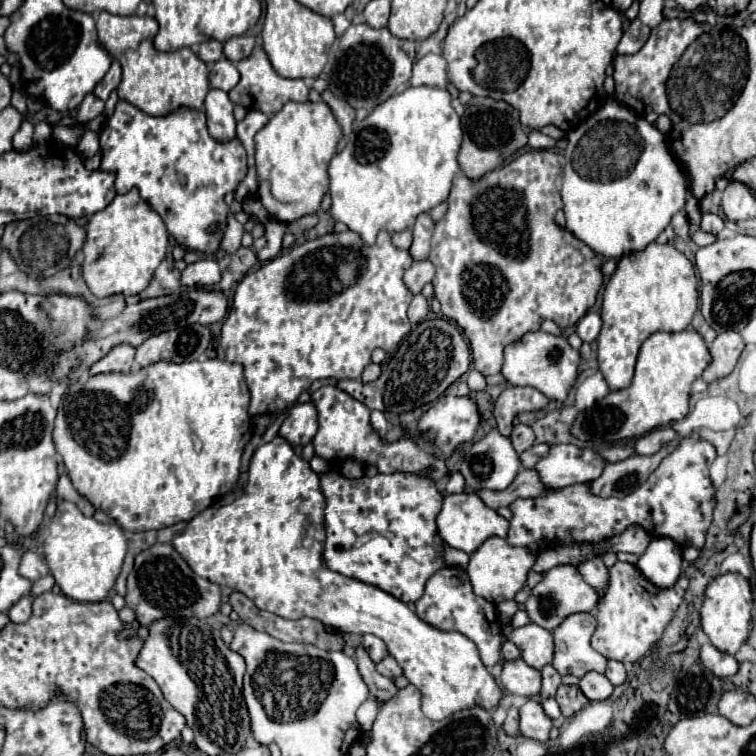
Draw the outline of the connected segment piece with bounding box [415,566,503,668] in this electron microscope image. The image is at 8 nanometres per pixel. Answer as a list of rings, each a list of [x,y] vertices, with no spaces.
[[[449,566],[449,568],[441,568],[439,572],[435,572],[427,580],[425,594],[415,602],[415,612],[423,622],[431,624],[433,628],[443,630],[443,632],[459,632],[467,636],[471,642],[475,642],[481,654],[481,660],[487,668],[499,662],[503,634],[501,634],[499,620],[497,620],[497,608],[493,602],[487,602],[485,598],[477,598],[473,594],[469,586],[469,578],[463,568]]]

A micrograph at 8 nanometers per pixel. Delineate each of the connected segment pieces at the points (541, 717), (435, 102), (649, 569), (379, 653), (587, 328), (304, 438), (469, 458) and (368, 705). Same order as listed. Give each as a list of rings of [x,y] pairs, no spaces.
[[[527,700],[519,708],[519,732],[525,738],[537,740],[537,742],[547,742],[549,740],[549,730],[551,730],[551,720],[545,718],[545,712],[541,710],[541,704],[537,700]]]
[[[409,86],[401,94],[379,104],[365,120],[355,126],[347,146],[337,152],[327,168],[329,174],[329,214],[335,222],[343,222],[351,232],[357,232],[363,246],[371,246],[381,230],[409,230],[415,218],[445,202],[451,190],[451,180],[459,170],[457,152],[461,146],[461,120],[451,106],[451,96],[445,88]]]
[[[653,538],[645,554],[639,556],[639,572],[659,588],[671,588],[681,574],[681,546],[671,538]]]
[[[363,634],[363,646],[369,652],[369,656],[371,656],[373,662],[381,662],[381,658],[385,658],[385,654],[389,654],[385,642],[379,640],[373,634]]]
[[[587,312],[579,322],[577,322],[577,334],[583,342],[593,342],[599,336],[601,330],[601,316],[595,312]]]
[[[311,402],[295,404],[279,428],[279,436],[291,446],[305,446],[317,432],[317,410]]]
[[[491,428],[481,440],[477,440],[463,456],[461,462],[461,474],[465,478],[465,484],[469,488],[489,488],[489,490],[505,490],[517,476],[521,468],[521,460],[517,456],[517,452],[513,450],[509,438],[501,436],[497,428]]]
[[[371,694],[371,696],[359,706],[359,710],[357,710],[357,720],[359,720],[361,728],[363,728],[363,730],[371,730],[377,714],[379,714],[379,700]]]

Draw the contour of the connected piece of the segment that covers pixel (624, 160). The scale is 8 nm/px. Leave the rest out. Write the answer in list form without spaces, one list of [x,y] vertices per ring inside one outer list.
[[[609,100],[581,126],[567,134],[565,168],[561,182],[565,228],[577,240],[595,250],[595,254],[619,260],[621,256],[639,252],[647,244],[655,242],[671,222],[673,214],[685,208],[687,188],[689,180],[667,148],[665,136],[645,118],[637,116],[633,110],[617,104],[615,100]]]

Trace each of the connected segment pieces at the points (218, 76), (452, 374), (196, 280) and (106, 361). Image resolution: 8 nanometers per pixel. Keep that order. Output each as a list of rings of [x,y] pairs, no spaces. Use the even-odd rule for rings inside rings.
[[[221,58],[211,66],[211,70],[209,70],[211,88],[219,88],[219,90],[229,92],[237,82],[239,82],[239,72],[231,60]]]
[[[443,318],[421,322],[381,366],[381,376],[375,382],[361,384],[359,380],[339,380],[339,388],[371,410],[381,412],[409,412],[419,406],[431,404],[445,394],[445,390],[469,370],[469,346],[461,332]]]
[[[201,258],[195,264],[189,264],[181,272],[181,284],[189,288],[205,288],[213,286],[221,280],[221,272],[215,258]]]
[[[121,344],[121,346],[115,346],[105,358],[101,358],[97,364],[91,366],[89,374],[95,376],[95,374],[107,374],[107,372],[131,372],[133,370],[133,354],[135,354],[135,348],[129,346],[129,344]]]

